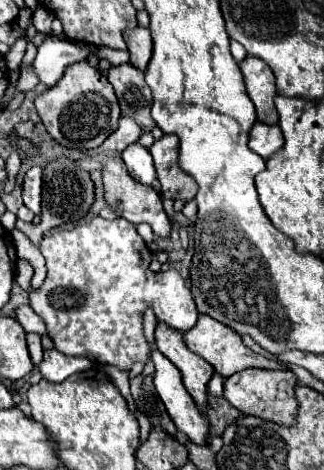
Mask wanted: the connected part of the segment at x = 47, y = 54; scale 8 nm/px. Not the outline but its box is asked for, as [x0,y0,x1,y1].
[33,37,93,87]

